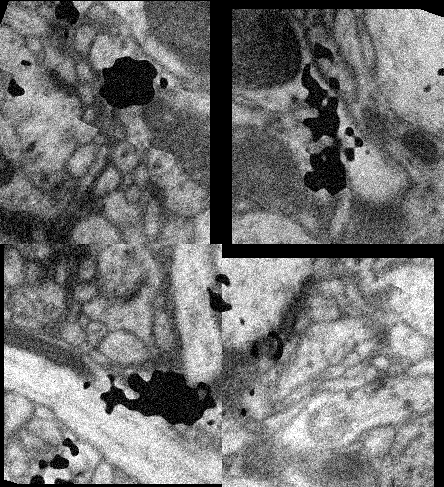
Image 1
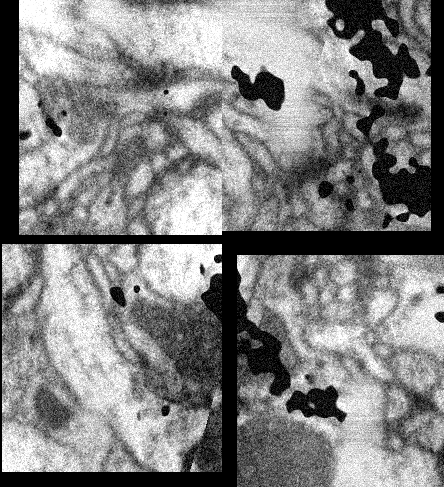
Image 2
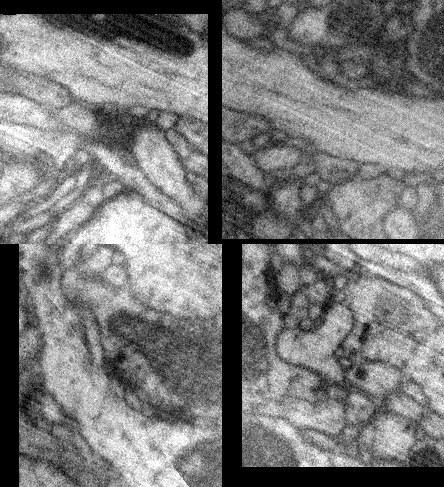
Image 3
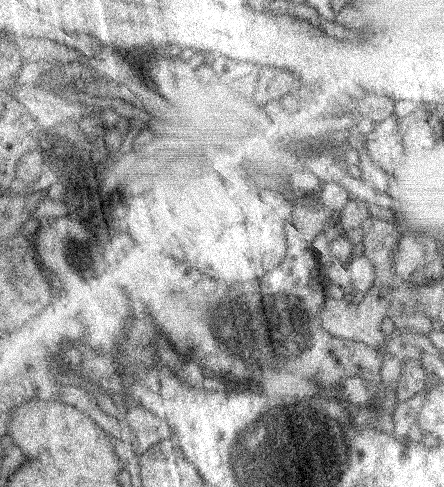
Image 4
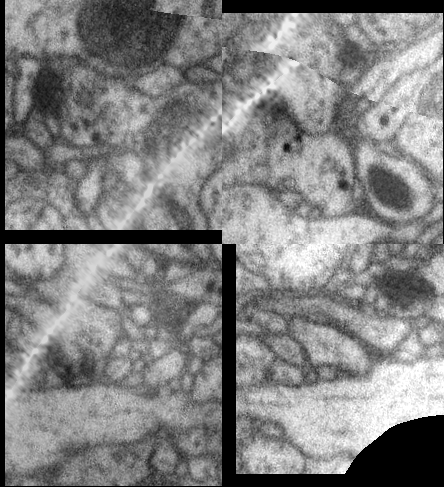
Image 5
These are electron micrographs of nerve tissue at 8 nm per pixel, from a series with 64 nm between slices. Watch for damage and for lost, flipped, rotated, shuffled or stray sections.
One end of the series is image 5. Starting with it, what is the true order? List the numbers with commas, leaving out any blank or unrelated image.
5, 4, 3, 2, 1

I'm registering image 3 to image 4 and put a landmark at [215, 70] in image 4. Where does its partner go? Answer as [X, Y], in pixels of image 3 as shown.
[184, 129]

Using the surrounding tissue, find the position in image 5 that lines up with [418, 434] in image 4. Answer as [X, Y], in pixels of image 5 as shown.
[13, 74]

